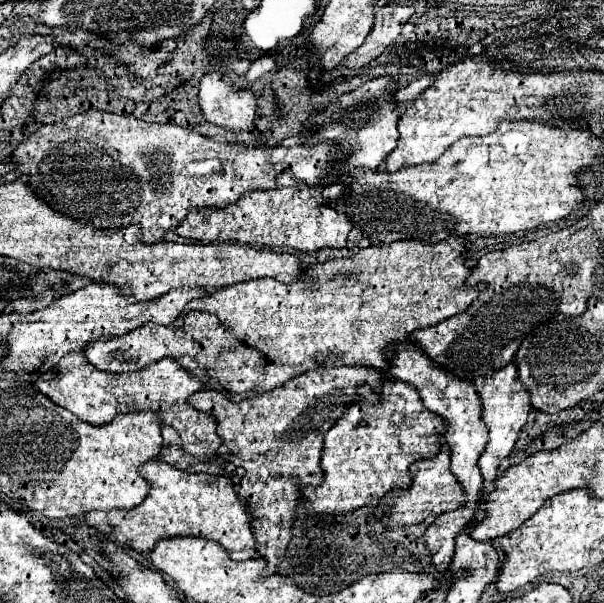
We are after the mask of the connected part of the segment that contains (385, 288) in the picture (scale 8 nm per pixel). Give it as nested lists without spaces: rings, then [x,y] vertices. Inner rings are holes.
[[[454,236],[436,244],[398,240],[392,244],[368,246],[350,258],[334,258],[324,264],[306,268],[304,270],[306,274],[302,274],[302,278],[298,278],[298,282],[294,284],[282,284],[274,278],[260,278],[260,280],[218,288],[212,294],[192,300],[182,310],[182,314],[168,326],[158,326],[154,322],[148,322],[142,328],[136,328],[124,336],[100,338],[96,342],[90,342],[84,354],[92,366],[104,372],[136,372],[162,358],[174,358],[188,372],[202,370],[208,378],[216,380],[222,386],[222,390],[230,394],[266,392],[270,388],[282,386],[286,380],[302,372],[314,368],[334,368],[334,366],[368,366],[368,368],[388,370],[392,378],[414,384],[422,396],[424,406],[428,406],[428,410],[432,410],[434,414],[442,416],[442,420],[448,424],[444,440],[452,452],[450,470],[456,476],[462,490],[466,492],[466,502],[468,502],[466,506],[454,512],[436,516],[436,520],[424,532],[424,544],[432,556],[432,564],[438,572],[444,574],[454,556],[456,534],[462,528],[466,528],[466,524],[472,522],[474,510],[478,506],[476,502],[480,500],[482,474],[478,470],[478,458],[486,448],[488,430],[486,424],[482,422],[480,416],[482,402],[472,382],[454,378],[454,374],[446,374],[446,370],[434,366],[434,362],[430,362],[430,358],[422,354],[422,348],[408,338],[414,330],[436,326],[438,322],[464,312],[472,304],[472,300],[478,298],[480,290],[486,288],[486,284],[466,286],[466,278],[470,276],[472,270],[466,266],[464,252],[466,252],[466,238],[454,238]],[[386,348],[392,348],[392,352],[386,354]]]

